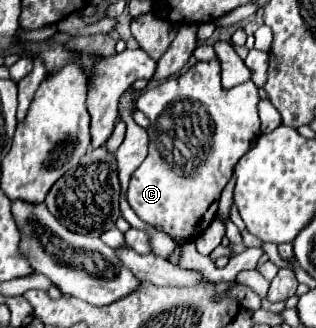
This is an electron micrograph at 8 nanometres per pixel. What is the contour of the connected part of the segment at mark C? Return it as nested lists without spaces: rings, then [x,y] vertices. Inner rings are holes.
[[[218,58],[210,62],[196,62],[186,74],[178,78],[168,78],[166,82],[144,90],[136,100],[136,106],[152,120],[152,126],[148,130],[150,146],[148,146],[146,160],[134,170],[128,186],[128,202],[132,210],[138,214],[138,218],[148,224],[156,224],[164,228],[168,234],[176,238],[196,238],[202,230],[206,230],[218,212],[220,192],[226,186],[226,182],[232,178],[232,166],[240,160],[242,154],[248,152],[252,140],[258,138],[258,130],[260,130],[258,102],[260,102],[260,92],[252,80],[242,82],[230,90],[224,90],[220,86]],[[190,108],[198,108],[198,110],[202,108],[204,116],[208,116],[206,148],[204,144],[194,140],[192,124],[196,124],[194,122],[196,116],[190,116]]]

